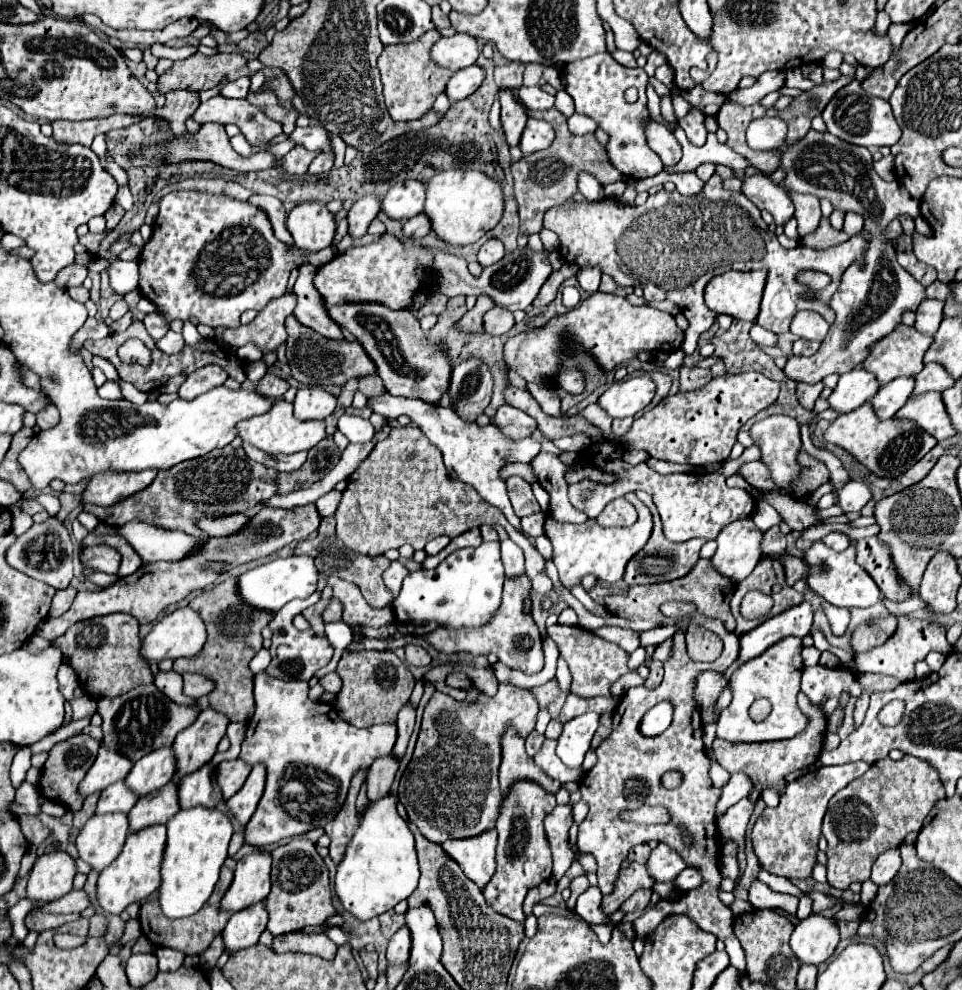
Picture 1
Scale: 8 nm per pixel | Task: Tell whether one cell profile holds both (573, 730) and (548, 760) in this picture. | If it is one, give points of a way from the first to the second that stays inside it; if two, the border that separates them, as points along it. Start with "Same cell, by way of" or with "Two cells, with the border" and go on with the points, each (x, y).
Two cells, with the border (558, 740), (558, 746), (556, 747), (556, 753), (558, 754), (558, 757), (570, 769), (576, 770), (582, 768)

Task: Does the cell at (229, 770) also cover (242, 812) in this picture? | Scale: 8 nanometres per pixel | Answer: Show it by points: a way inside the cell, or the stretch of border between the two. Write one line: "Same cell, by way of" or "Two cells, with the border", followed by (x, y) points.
Two cells, with the border (226, 800), (230, 799), (230, 797), (233, 797), (244, 786), (244, 783), (246, 782), (248, 775), (250, 775), (251, 773), (252, 766)

